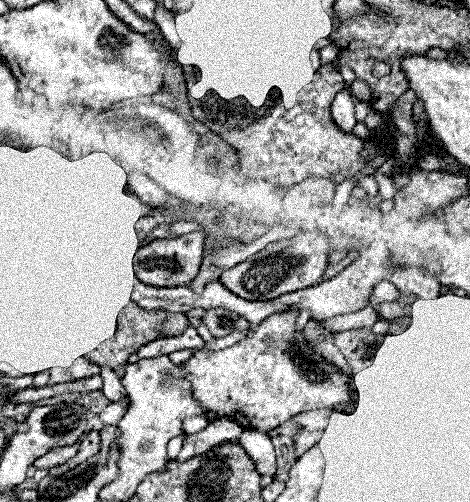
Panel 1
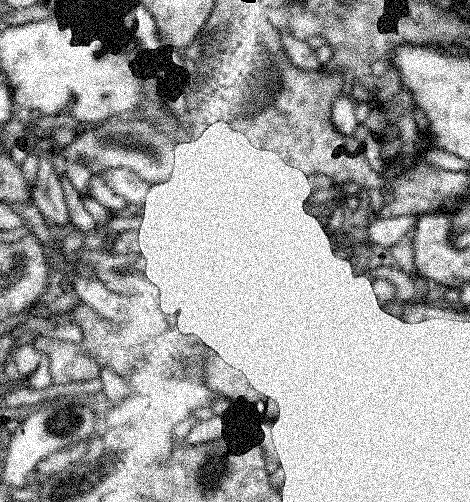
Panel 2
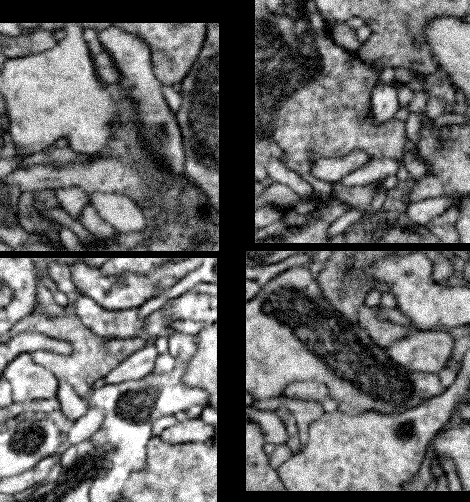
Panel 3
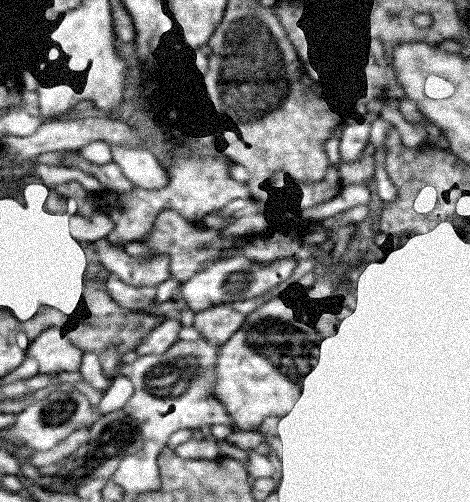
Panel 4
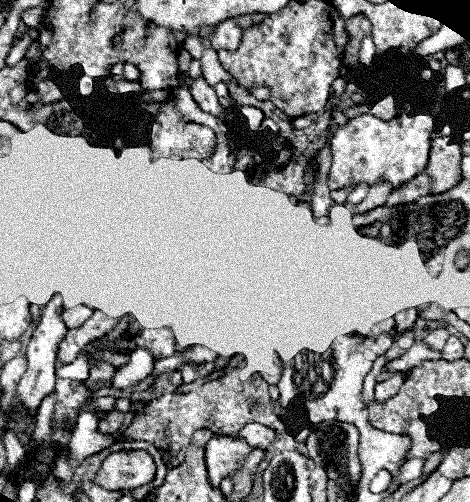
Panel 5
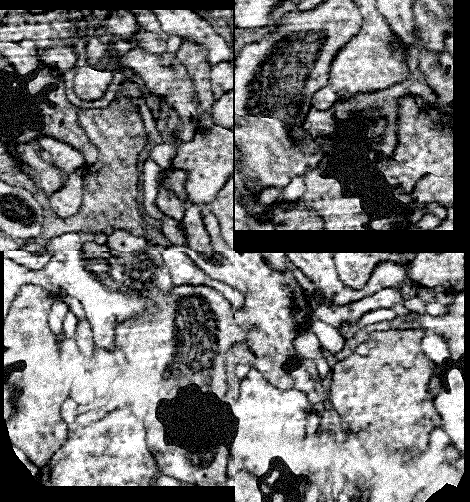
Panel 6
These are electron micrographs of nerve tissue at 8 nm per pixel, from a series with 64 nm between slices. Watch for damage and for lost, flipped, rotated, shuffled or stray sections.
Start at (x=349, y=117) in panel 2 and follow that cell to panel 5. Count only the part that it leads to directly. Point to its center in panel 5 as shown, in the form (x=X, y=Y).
(x=204, y=93)

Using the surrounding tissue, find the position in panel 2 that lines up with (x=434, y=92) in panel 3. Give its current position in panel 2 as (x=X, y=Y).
(x=393, y=115)

